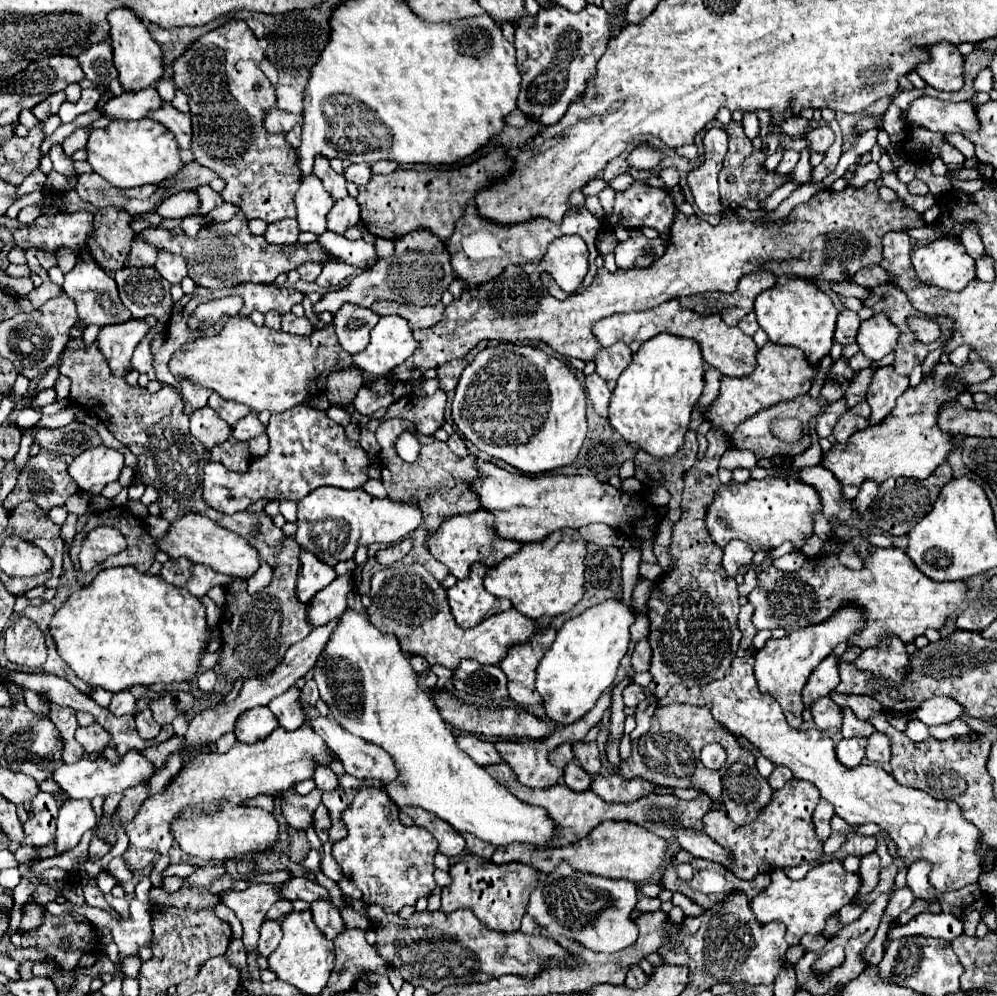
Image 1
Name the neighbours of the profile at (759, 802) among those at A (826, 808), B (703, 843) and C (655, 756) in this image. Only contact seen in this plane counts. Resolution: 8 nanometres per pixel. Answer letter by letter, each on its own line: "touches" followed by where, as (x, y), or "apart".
A: apart
B: apart
C: touches (722, 789)

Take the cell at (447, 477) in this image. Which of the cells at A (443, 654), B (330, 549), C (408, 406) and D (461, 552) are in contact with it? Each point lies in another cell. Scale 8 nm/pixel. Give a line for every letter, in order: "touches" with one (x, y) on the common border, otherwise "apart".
A: touches (427, 571)
B: touches (419, 507)
C: touches (409, 421)
D: touches (455, 515)

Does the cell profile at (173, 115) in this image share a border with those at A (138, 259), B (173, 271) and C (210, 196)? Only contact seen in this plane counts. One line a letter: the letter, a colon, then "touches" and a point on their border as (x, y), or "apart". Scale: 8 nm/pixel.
A: apart
B: apart
C: apart

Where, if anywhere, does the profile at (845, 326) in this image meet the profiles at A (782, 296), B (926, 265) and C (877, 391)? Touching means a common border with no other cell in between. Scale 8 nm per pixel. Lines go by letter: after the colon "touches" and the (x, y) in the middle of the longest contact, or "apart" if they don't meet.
A: touches (834, 327)
B: apart
C: apart

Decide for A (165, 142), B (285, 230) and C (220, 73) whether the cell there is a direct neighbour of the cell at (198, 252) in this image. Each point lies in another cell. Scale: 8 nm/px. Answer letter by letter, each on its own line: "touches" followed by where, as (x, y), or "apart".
A: apart
B: touches (278, 243)
C: touches (243, 214)

